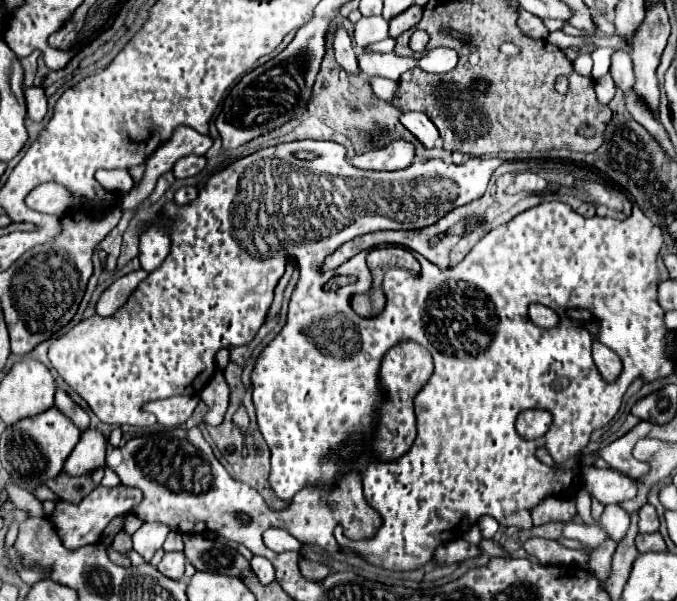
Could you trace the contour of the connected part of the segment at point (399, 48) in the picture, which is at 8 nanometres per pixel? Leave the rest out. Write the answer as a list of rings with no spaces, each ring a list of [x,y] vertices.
[[[404,31],[400,37],[396,37],[396,47],[394,47],[394,53],[398,55],[408,55],[408,57],[414,57],[414,59],[420,59],[426,55],[426,51],[422,53],[414,53],[410,47],[408,47],[408,39],[410,39],[412,31]]]

